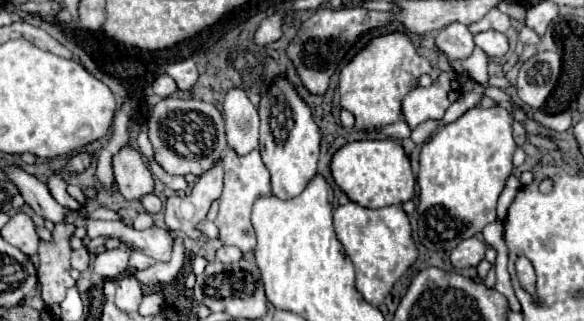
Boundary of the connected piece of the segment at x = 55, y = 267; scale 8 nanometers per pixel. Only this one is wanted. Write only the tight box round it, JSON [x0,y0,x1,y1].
[38,242,74,304]

